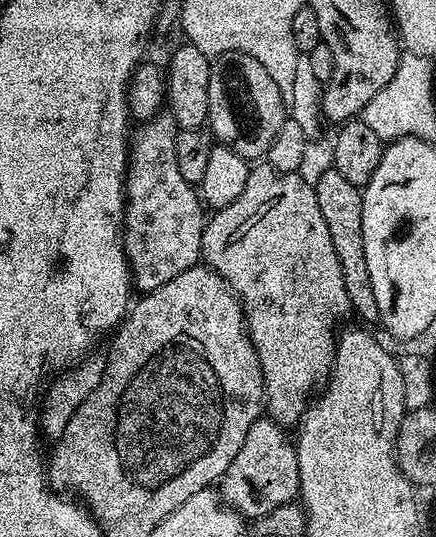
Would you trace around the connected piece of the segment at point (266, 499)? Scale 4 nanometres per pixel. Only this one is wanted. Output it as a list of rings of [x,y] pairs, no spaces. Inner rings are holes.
[[[261,416],[256,419],[246,434],[242,448],[218,482],[221,500],[245,519],[260,519],[278,506],[291,503],[299,495],[296,449],[291,437],[288,438],[285,432],[271,417]]]

